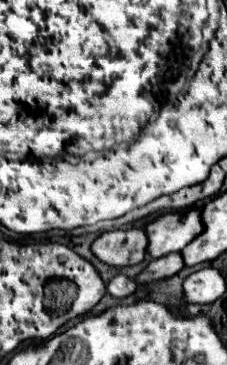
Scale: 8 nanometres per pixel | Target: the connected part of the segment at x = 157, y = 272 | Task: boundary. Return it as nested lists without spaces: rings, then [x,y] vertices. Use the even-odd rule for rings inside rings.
[[[170,253],[170,255],[164,255],[164,257],[160,257],[160,259],[150,261],[150,265],[136,277],[136,281],[138,281],[138,283],[160,281],[160,279],[166,279],[166,277],[176,275],[182,267],[184,267],[182,255],[180,255],[180,253]]]

